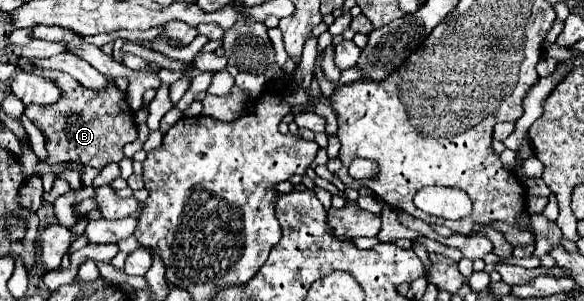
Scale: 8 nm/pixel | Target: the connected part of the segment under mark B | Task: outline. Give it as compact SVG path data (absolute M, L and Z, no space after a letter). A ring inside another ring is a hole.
M34 69L32 73L54 81L60 87L60 99L52 105L28 105L26 117L42 131L46 137L46 151L50 165L62 161L78 161L94 169L104 169L108 163L120 163L124 153L124 145L136 141L136 121L134 111L126 103L126 93L122 93L114 79L108 81L104 91L94 91L80 85L76 79L68 77L68 73L58 71L40 71Z

